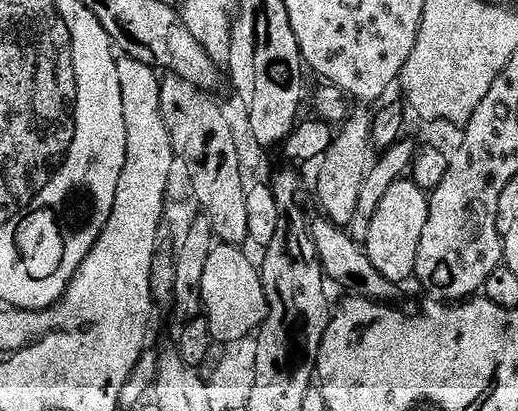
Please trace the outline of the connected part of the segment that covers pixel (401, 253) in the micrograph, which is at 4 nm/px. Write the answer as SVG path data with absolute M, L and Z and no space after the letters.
M401 179L393 183L383 196L378 211L370 224L370 237L364 244L370 263L387 281L405 283L413 280L418 259L418 243L422 243L422 231L428 222L429 194L419 189L411 179Z

